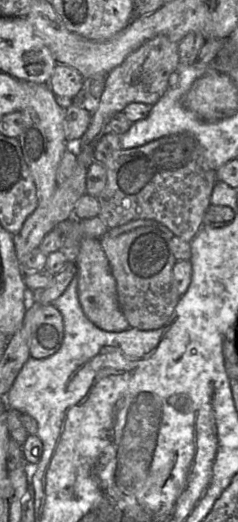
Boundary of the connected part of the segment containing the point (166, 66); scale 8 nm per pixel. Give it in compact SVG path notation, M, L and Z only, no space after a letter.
M158 35L142 44L138 49L126 57L106 77L104 92L98 106L92 112L92 119L86 133L78 142L71 142L71 149L78 154L81 147L95 144L104 132L110 117L121 112L130 103L145 103L154 105L170 88L168 79L171 73L179 67L178 43L171 41L165 35Z

